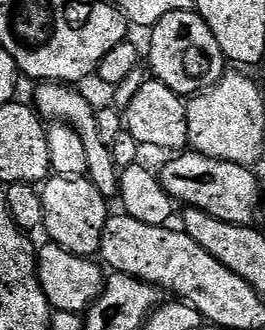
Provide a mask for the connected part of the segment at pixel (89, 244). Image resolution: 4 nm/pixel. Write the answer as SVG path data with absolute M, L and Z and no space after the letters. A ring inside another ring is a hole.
M50 175L40 194L45 215L43 228L49 231L48 239L63 246L63 250L71 250L71 254L96 257L101 250L105 223L111 215L111 209L105 205L108 204L107 198L97 189L96 183L85 176Z

